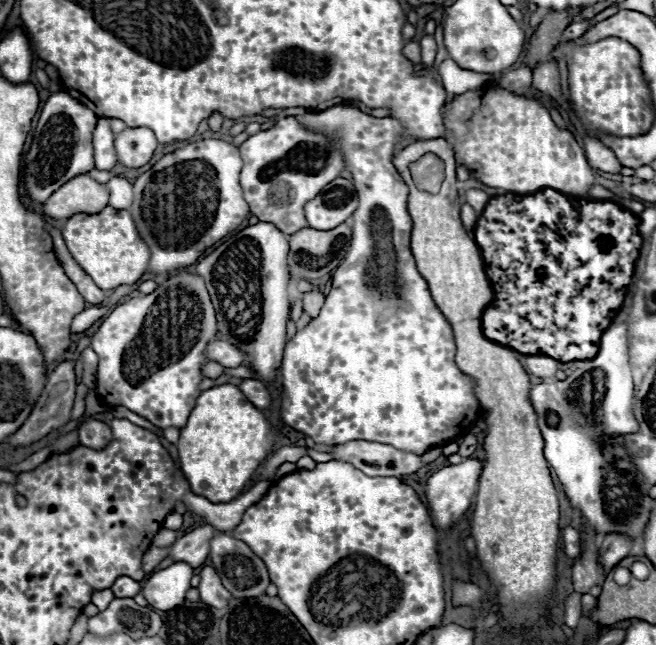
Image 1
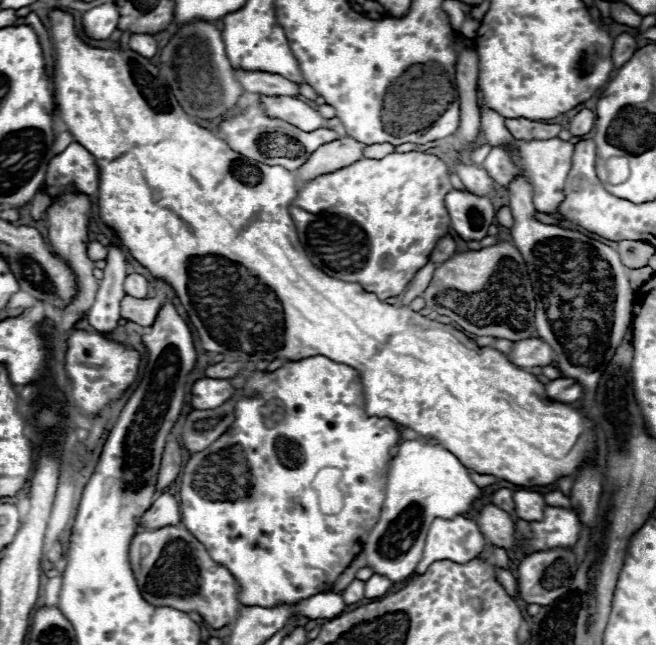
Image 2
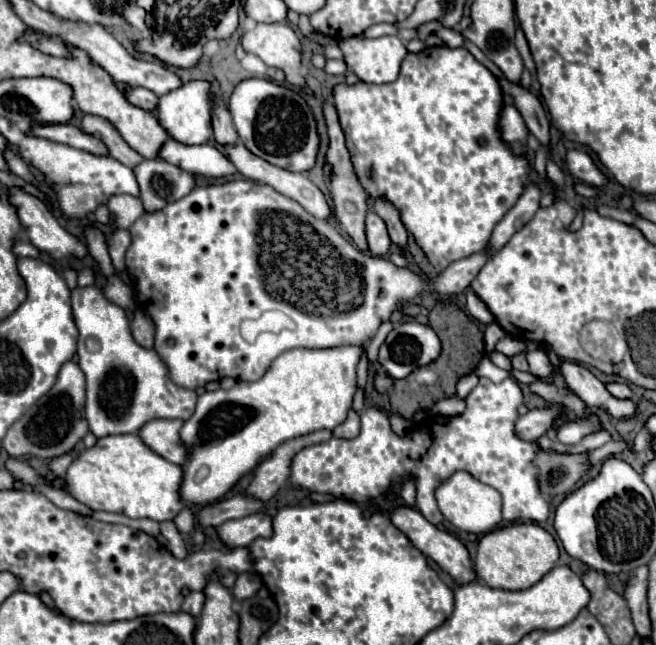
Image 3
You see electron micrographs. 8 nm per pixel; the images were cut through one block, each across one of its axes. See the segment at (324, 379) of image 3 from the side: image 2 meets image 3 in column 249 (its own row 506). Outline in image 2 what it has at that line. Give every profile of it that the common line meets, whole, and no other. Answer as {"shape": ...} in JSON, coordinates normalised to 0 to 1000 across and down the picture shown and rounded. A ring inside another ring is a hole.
{"shape":[[[643,682],[613,685],[595,719],[579,806],[555,840],[558,874],[567,878],[570,887],[591,893],[598,902],[613,902],[643,868],[646,837],[659,806],[686,806],[692,800],[710,797],[732,769],[735,757],[723,750],[716,729],[701,719],[701,713],[677,691]]]}

